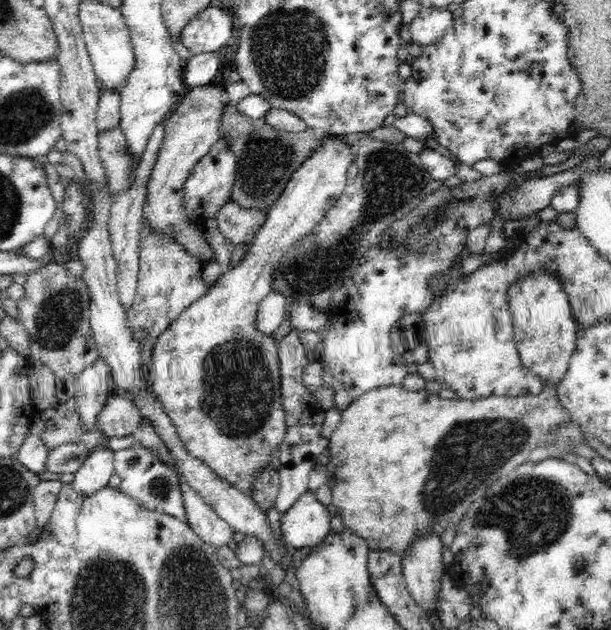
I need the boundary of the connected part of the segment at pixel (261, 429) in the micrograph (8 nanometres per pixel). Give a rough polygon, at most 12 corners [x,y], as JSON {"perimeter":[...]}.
{"perimeter":[[326,136],[253,245],[155,340],[178,439],[251,480],[287,434],[271,275],[356,155]]}

